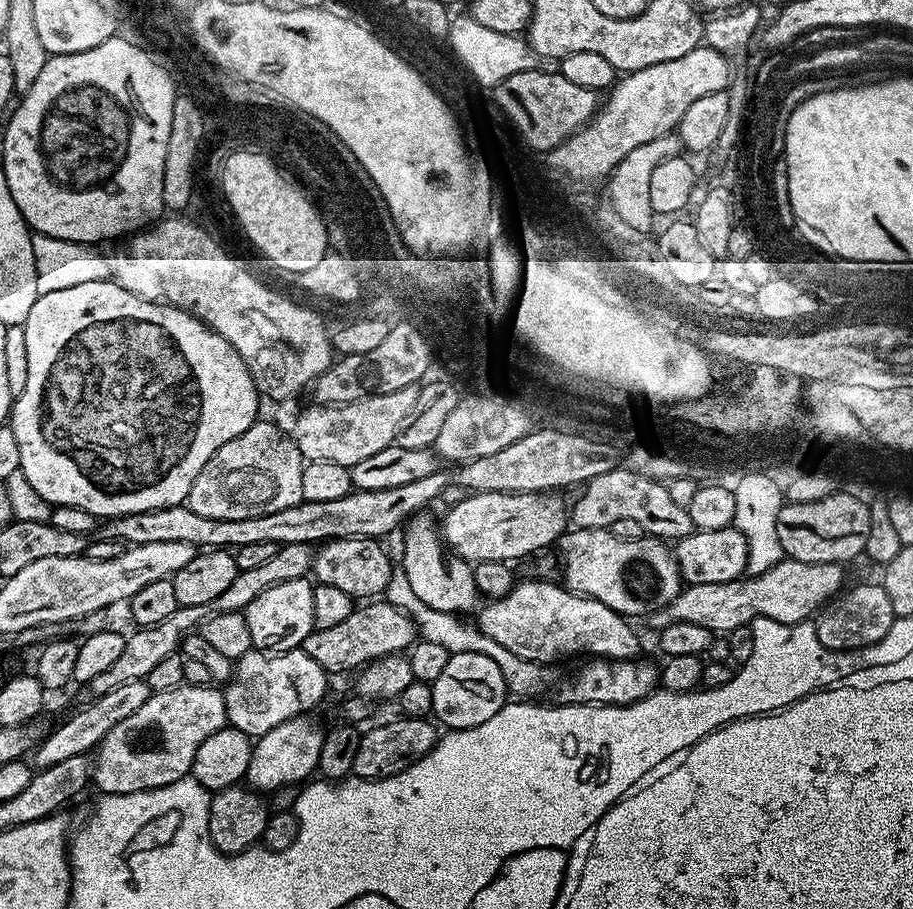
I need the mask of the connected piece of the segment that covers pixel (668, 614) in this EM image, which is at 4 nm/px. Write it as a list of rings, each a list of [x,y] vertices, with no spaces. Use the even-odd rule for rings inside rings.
[[[785,558],[770,566],[770,570],[757,576],[745,575],[739,580],[730,582],[688,584],[674,598],[674,602],[652,613],[650,623],[653,624],[653,629],[659,630],[674,622],[695,622],[698,626],[706,626],[706,630],[710,630],[713,634],[727,634],[738,630],[738,626],[743,624],[751,625],[752,621],[757,620],[759,616],[765,616],[783,624],[802,624],[809,618],[815,617],[845,587],[844,571],[845,569],[839,564],[815,564]]]

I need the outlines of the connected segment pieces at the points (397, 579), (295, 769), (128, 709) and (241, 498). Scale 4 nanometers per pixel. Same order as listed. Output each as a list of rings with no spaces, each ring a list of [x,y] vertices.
[[[403,574],[392,576],[387,584],[384,598],[387,603],[408,614],[408,617],[416,624],[417,631],[423,639],[438,642],[438,646],[446,646],[449,654],[453,652],[477,652],[478,654],[486,654],[486,658],[494,658],[494,662],[498,662],[498,670],[502,670],[502,678],[508,684],[509,693],[513,697],[532,696],[535,692],[542,691],[544,684],[548,684],[552,680],[553,669],[551,667],[535,664],[533,660],[526,658],[518,658],[518,654],[510,654],[510,650],[506,650],[506,646],[498,646],[498,642],[494,642],[494,638],[481,632],[479,623],[472,621],[471,624],[468,618],[463,615],[434,610],[430,606],[426,606],[426,602],[422,602],[422,598],[418,598],[418,594],[414,594],[410,582]]]
[[[308,714],[295,716],[282,722],[282,726],[274,726],[274,730],[255,737],[246,777],[247,787],[269,794],[282,786],[303,785],[309,779],[307,776],[319,769],[325,729],[319,728],[312,718]]]
[[[135,680],[126,682],[122,686],[114,686],[110,694],[102,694],[95,697],[85,708],[80,708],[69,720],[64,720],[56,729],[49,731],[45,735],[44,741],[39,744],[34,753],[37,769],[49,768],[56,762],[63,762],[66,758],[74,758],[91,753],[122,722],[122,718],[130,718],[130,714],[138,714],[138,710],[152,697],[152,687],[147,680]]]
[[[264,418],[257,419],[246,431],[238,434],[238,438],[230,438],[226,446],[219,448],[202,466],[202,474],[194,478],[194,486],[190,486],[190,494],[186,506],[194,510],[194,514],[202,514],[202,518],[215,520],[233,520],[234,518],[258,518],[262,514],[275,514],[278,510],[286,510],[290,506],[300,503],[304,499],[302,494],[302,470],[305,459],[301,456],[298,446],[291,435],[284,432],[276,424]]]

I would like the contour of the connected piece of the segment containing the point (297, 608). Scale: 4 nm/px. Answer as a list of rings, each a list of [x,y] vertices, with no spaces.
[[[311,579],[278,582],[270,590],[262,590],[254,602],[244,609],[243,614],[250,626],[253,649],[275,654],[288,652],[303,645],[304,640],[314,630],[314,587]]]

